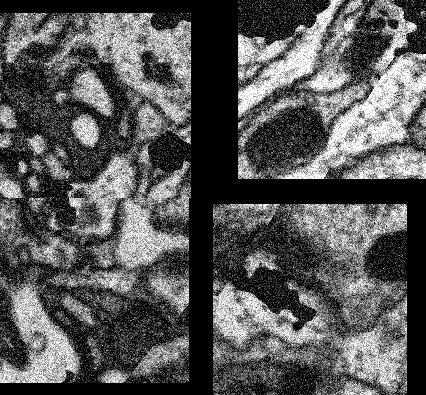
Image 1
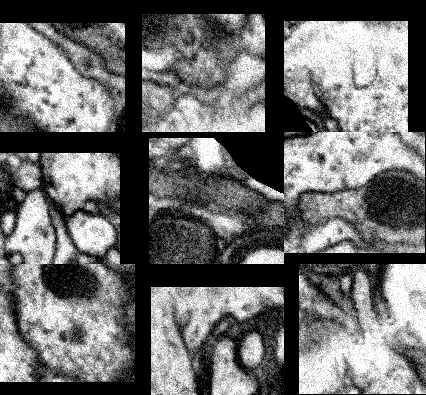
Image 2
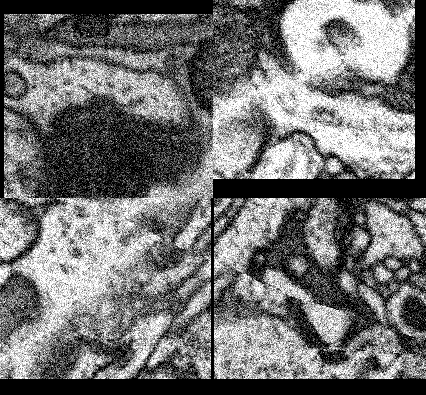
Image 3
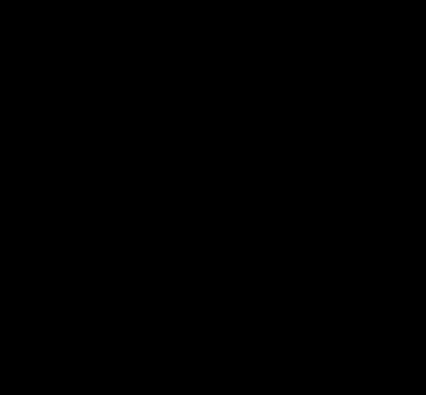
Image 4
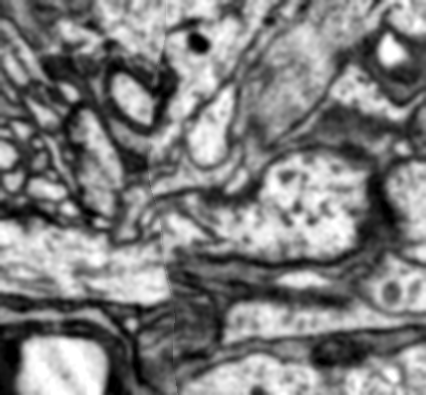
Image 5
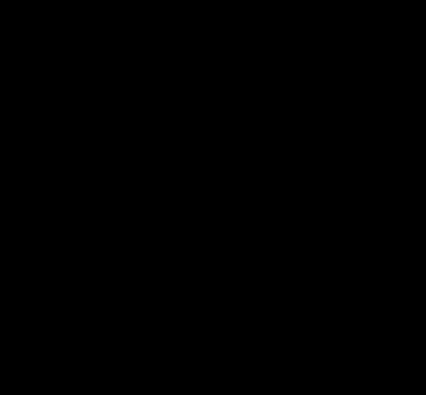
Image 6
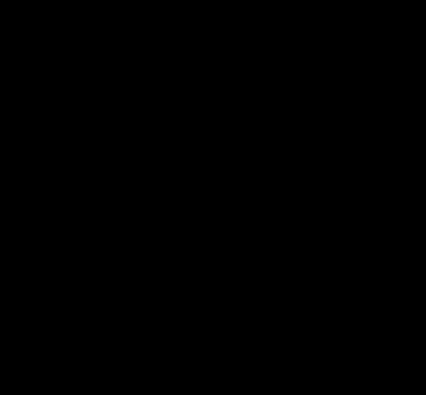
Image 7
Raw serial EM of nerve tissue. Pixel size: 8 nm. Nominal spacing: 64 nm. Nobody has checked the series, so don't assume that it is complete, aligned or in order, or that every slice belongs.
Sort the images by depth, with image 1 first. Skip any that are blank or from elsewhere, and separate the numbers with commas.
1, 2, 3, 5

